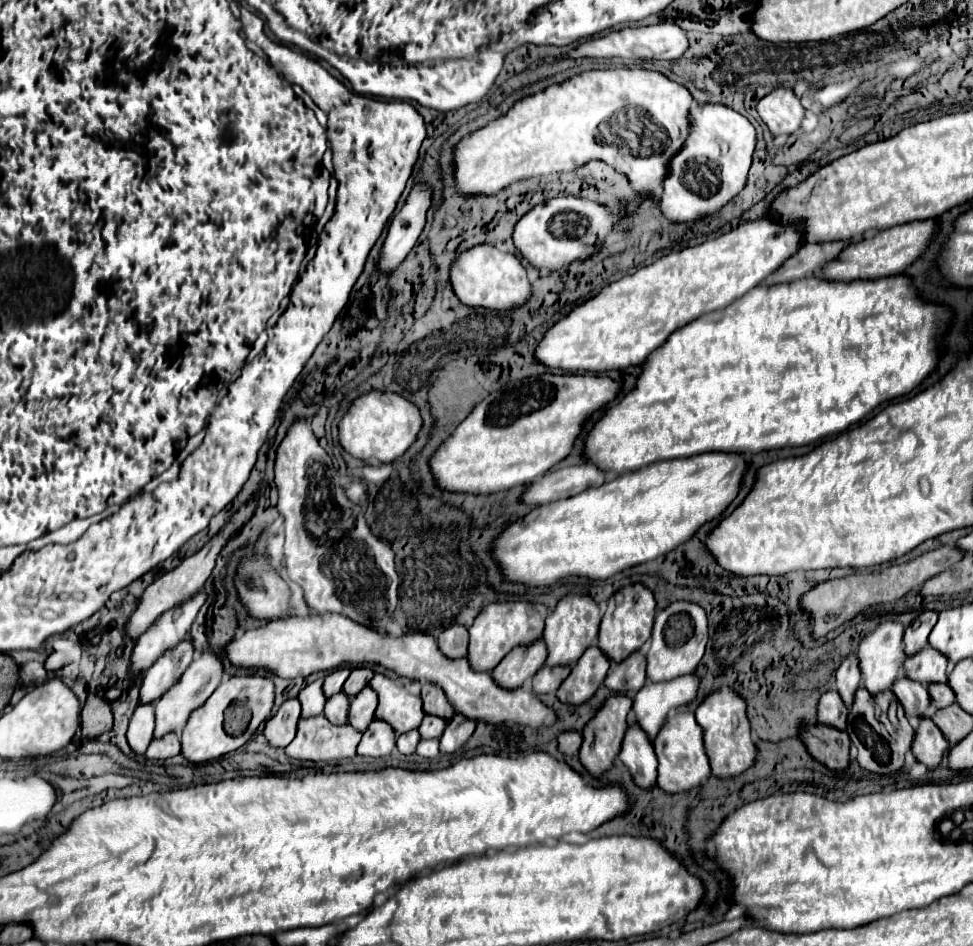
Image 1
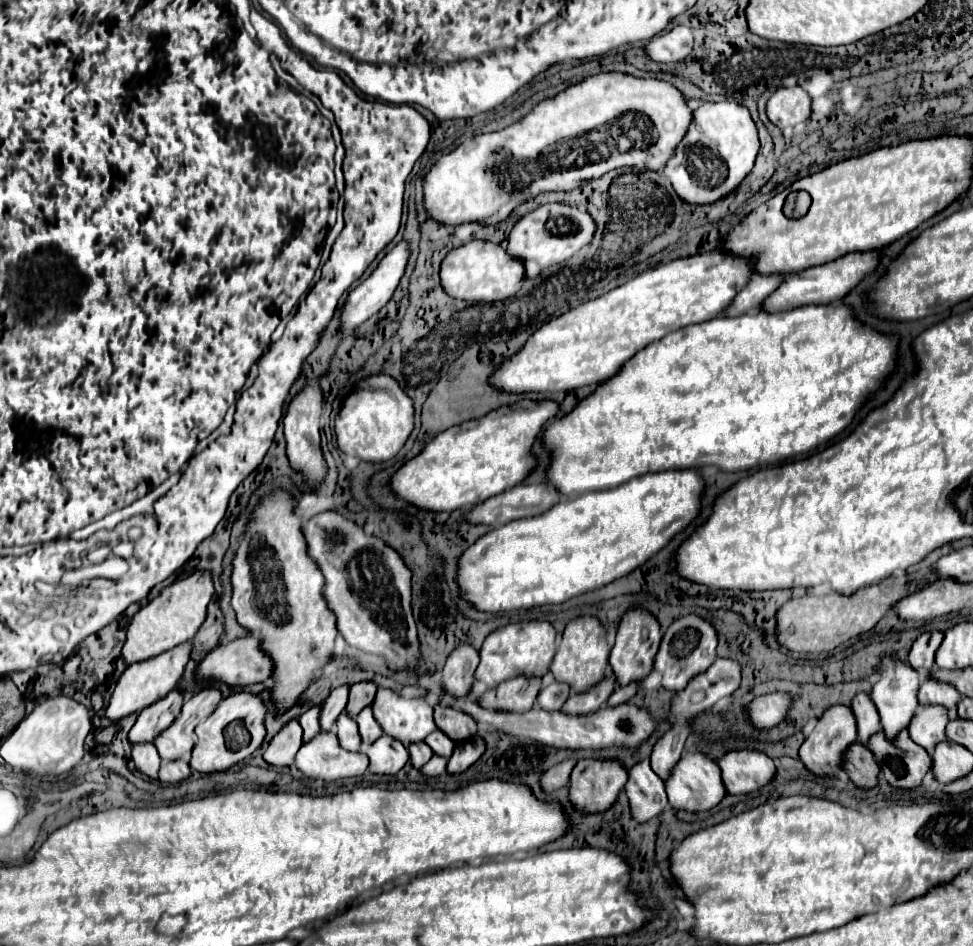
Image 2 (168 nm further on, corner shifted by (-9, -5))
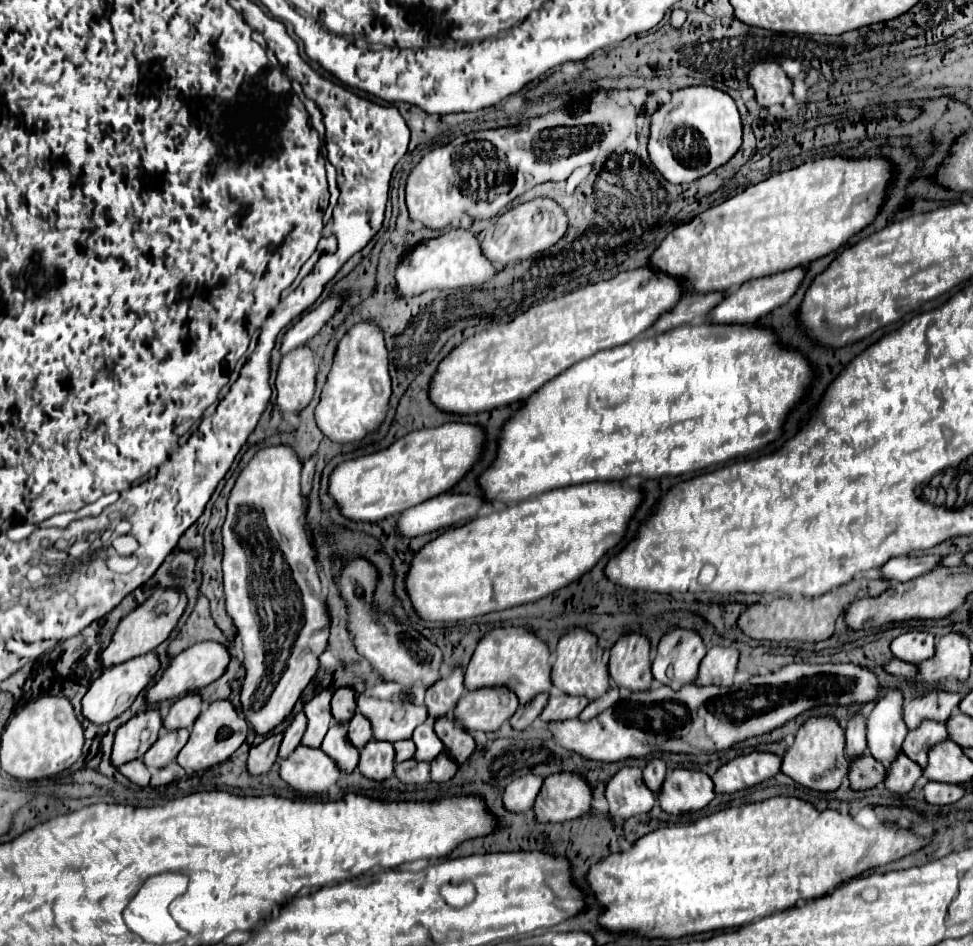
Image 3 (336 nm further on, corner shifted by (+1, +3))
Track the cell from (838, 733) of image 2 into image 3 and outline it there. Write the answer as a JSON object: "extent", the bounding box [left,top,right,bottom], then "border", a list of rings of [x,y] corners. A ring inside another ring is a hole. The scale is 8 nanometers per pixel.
{"extent":[782,718,848,792],"border":[[[810,718],[808,722],[804,722],[804,726],[798,730],[794,744],[790,746],[788,754],[782,760],[782,774],[792,778],[794,782],[802,784],[804,788],[816,790],[816,792],[832,792],[840,788],[842,778],[848,774],[848,760],[844,756],[844,730],[840,728],[840,724],[834,718]]]}

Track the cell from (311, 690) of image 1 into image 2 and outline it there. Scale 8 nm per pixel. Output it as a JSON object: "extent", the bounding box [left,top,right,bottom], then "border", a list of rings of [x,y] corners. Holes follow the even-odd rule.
{"extent":[300,706,320,742],"border":[[[312,706],[300,716],[300,726],[304,728],[304,742],[320,732],[320,706]]]}

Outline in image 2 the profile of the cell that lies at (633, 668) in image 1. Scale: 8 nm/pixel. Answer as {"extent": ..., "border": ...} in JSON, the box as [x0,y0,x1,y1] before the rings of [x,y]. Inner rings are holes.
{"extent":[608,682,640,706],"border":[[[630,682],[628,686],[616,686],[616,690],[612,692],[612,696],[608,700],[608,706],[618,706],[618,704],[628,702],[638,692],[638,688],[640,688],[638,682]]]}

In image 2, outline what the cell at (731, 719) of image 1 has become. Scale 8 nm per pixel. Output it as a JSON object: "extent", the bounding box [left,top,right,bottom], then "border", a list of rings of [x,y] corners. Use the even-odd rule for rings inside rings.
{"extent":[720,750,774,794],"border":[[[730,750],[720,760],[722,780],[728,794],[748,794],[766,786],[774,772],[774,760],[760,750]]]}

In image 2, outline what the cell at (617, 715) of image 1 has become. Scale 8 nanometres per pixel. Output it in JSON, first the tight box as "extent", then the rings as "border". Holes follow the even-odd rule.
{"extent":[570,760,628,812],"border":[[[582,760],[570,776],[570,798],[584,812],[608,810],[628,778],[620,760]]]}

